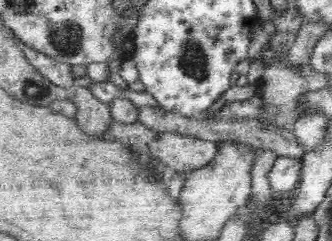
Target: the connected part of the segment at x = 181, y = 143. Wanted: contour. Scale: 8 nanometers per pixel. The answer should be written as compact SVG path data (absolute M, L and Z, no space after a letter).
M158 133L158 140L149 141L148 150L154 157L160 159L168 166L169 172L189 173L210 164L218 156L218 144L208 140L200 140L191 136L182 136L178 133Z

